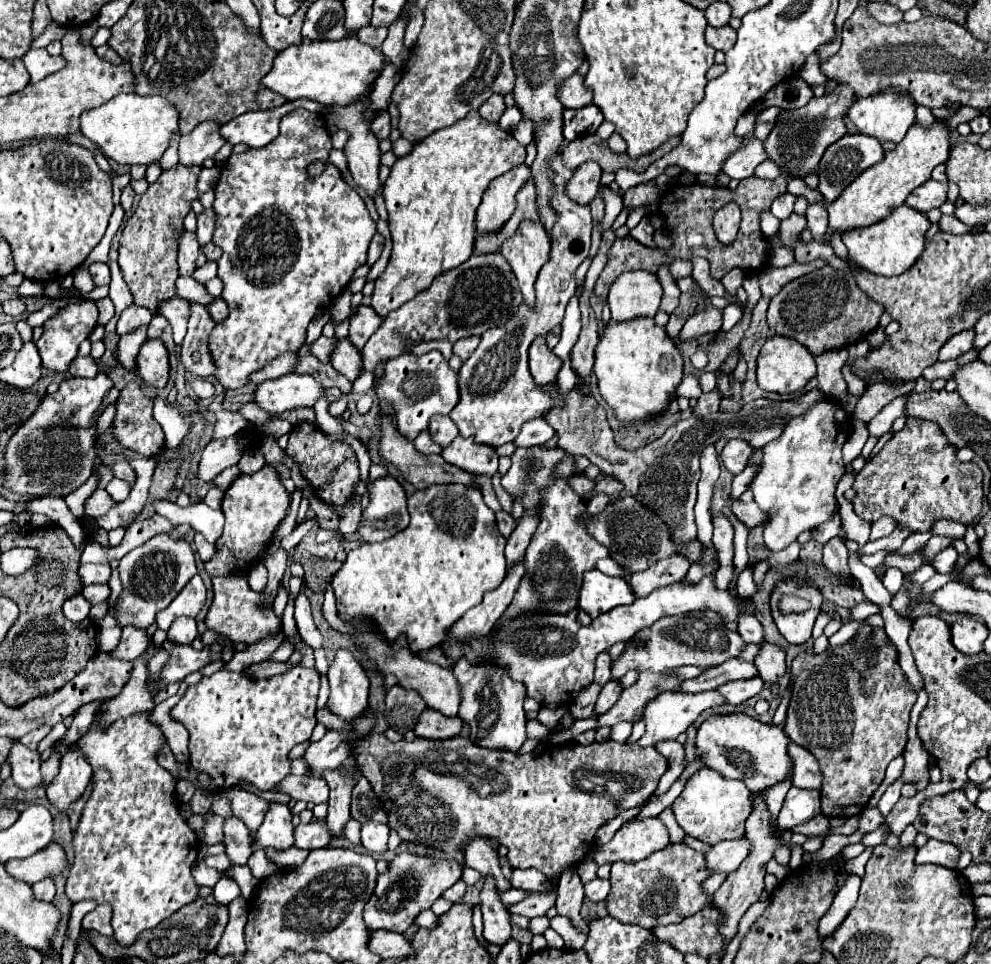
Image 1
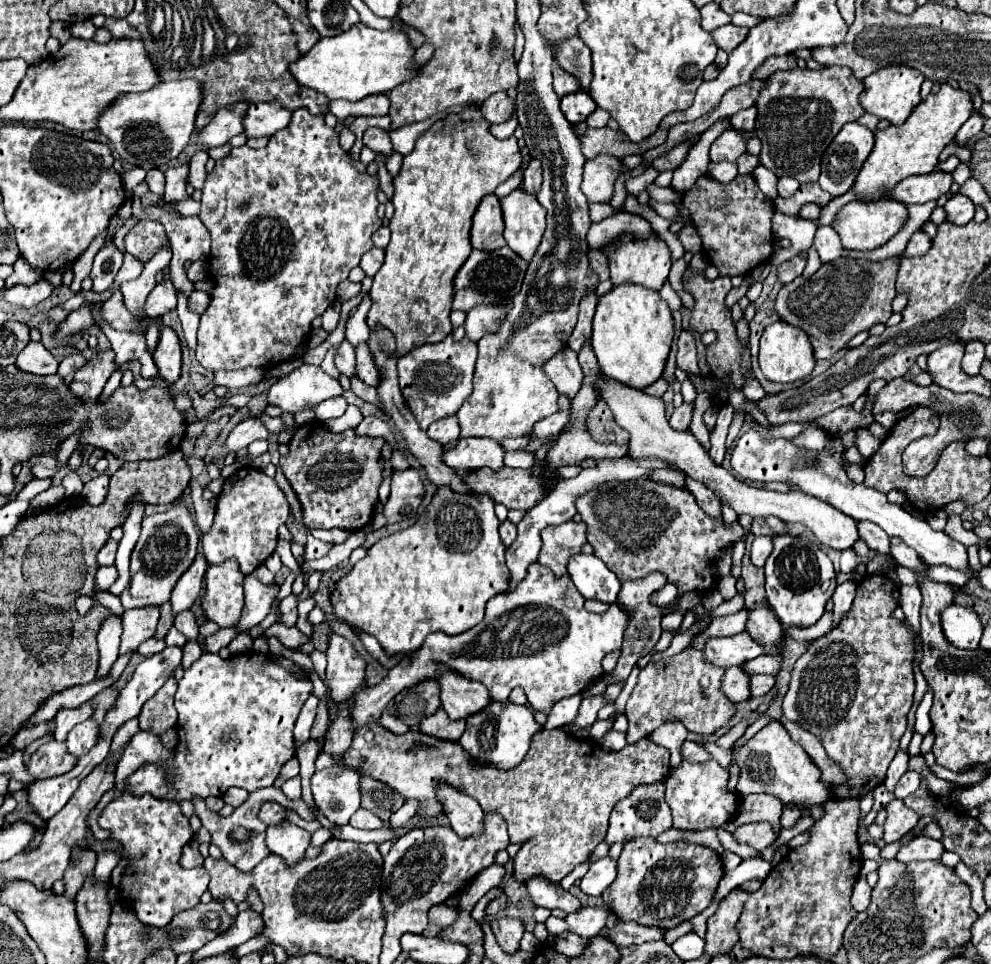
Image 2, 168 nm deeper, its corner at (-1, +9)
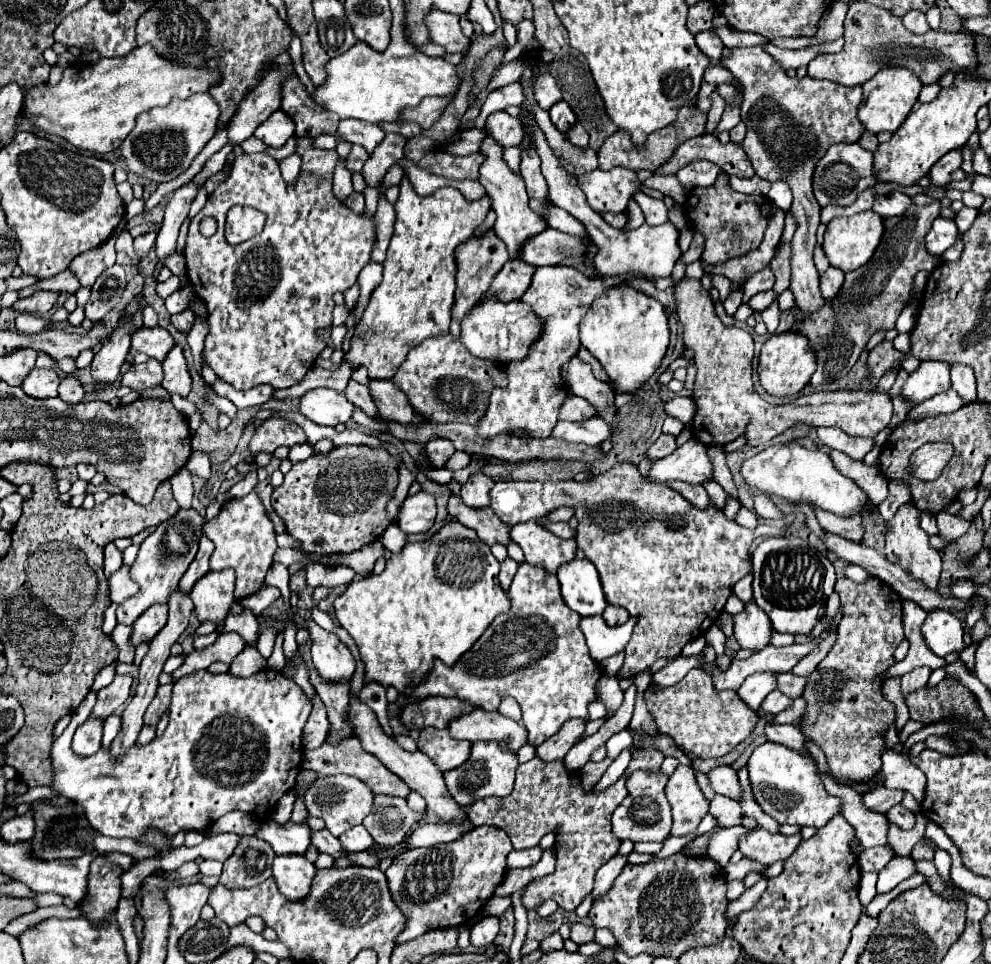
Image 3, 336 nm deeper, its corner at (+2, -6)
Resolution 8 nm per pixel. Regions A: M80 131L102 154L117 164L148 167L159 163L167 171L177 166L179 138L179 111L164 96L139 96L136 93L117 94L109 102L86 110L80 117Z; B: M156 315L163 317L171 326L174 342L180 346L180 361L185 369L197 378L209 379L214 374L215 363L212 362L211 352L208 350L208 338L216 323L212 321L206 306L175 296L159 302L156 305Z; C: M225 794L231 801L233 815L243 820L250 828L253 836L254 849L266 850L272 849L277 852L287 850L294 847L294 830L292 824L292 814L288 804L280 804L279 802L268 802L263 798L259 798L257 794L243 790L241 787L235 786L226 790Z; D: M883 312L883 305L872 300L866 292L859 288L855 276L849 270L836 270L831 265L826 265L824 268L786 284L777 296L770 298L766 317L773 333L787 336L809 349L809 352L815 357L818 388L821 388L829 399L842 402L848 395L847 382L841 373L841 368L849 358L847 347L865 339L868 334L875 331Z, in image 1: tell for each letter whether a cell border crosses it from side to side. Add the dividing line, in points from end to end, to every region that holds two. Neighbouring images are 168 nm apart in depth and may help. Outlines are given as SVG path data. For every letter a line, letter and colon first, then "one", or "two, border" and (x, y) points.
A: two, border (179, 132), (168, 142), (168, 146), (160, 156), (159, 162)
B: two, border (189, 302), (187, 329), (180, 346)
C: two, border (270, 802), (266, 814), (253, 834)
D: two, border (846, 347), (832, 349), (815, 357)

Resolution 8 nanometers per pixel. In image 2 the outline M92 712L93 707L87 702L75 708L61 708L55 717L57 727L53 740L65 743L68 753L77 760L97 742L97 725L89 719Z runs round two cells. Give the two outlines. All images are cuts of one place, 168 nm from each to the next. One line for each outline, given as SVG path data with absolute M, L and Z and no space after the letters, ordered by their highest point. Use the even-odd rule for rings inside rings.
M89 702L82 703L75 708L61 708L55 717L57 727L53 733L53 740L65 743L68 732L76 725L89 719L92 712L93 707Z
M86 719L68 732L65 744L68 753L79 760L85 753L89 753L96 742L97 725L92 719Z

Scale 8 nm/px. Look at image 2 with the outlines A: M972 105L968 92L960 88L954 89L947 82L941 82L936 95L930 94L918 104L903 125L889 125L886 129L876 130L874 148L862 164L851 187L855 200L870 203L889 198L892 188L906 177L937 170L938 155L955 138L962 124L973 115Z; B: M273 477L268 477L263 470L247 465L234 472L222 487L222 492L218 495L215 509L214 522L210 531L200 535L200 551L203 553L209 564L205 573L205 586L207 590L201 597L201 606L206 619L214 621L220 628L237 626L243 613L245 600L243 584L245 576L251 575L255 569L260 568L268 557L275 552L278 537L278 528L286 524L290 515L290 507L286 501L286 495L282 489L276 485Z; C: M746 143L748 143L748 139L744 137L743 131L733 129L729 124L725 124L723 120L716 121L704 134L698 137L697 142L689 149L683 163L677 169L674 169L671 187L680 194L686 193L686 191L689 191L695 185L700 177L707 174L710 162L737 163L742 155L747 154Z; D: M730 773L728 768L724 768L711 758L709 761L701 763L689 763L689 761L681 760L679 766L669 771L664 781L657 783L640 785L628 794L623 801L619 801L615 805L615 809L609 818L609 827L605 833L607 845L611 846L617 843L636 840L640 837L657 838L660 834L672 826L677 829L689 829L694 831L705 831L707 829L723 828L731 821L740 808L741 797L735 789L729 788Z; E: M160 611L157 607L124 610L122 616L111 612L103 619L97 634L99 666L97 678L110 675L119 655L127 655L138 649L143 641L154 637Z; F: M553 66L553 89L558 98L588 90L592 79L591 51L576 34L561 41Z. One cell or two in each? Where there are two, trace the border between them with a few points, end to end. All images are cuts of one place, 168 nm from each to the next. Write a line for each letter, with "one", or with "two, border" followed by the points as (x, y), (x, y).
A: one
B: two, border (209, 565), (219, 564), (227, 558), (233, 557), (245, 575)
C: two, border (729, 127), (711, 143), (708, 154), (710, 161)
D: two, border (664, 781), (664, 800), (670, 809), (673, 825)
E: two, border (121, 616), (122, 632), (118, 646), (119, 654)
F: two, border (556, 64), (574, 76), (579, 82), (581, 89)

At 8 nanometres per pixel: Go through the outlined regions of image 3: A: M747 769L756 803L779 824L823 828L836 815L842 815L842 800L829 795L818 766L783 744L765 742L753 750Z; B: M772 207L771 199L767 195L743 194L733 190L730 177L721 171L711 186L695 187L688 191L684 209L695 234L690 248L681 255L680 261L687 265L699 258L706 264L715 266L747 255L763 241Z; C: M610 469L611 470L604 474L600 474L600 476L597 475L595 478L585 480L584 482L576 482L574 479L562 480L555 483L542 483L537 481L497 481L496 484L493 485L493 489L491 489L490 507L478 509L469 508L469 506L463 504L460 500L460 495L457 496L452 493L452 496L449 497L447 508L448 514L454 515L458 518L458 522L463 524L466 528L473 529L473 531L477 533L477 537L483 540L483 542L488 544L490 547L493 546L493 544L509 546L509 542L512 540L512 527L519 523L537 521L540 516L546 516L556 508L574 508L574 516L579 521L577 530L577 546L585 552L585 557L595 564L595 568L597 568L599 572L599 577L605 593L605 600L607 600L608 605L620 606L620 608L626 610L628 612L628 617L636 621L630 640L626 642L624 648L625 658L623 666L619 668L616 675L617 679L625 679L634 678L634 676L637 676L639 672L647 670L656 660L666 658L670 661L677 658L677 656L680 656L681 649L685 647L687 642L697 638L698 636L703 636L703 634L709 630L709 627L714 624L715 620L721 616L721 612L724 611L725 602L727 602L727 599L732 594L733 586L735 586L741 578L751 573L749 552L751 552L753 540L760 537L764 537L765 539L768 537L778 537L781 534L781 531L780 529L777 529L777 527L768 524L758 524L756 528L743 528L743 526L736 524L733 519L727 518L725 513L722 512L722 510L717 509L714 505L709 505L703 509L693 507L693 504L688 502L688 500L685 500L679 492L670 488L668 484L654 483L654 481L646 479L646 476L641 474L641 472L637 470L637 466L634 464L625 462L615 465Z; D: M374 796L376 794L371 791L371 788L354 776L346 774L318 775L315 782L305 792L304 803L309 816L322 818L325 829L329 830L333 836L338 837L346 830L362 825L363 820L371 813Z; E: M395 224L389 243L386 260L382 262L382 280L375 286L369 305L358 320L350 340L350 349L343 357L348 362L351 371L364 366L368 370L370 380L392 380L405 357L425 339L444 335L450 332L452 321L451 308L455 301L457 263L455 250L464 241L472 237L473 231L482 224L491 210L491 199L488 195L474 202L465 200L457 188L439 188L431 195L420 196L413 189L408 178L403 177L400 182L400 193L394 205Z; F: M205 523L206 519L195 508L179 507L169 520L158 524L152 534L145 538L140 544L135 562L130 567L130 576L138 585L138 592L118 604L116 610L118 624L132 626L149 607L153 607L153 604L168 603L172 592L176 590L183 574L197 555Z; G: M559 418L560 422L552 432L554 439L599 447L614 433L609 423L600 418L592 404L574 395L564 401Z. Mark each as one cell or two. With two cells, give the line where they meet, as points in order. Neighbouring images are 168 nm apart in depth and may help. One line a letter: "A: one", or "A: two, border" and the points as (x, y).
A: one
B: two, border (693, 228), (704, 238), (704, 248), (700, 257)
C: two, border (490, 506), (503, 522), (512, 526)
D: one
E: one
F: one
G: two, border (598, 415), (581, 421), (560, 420)

